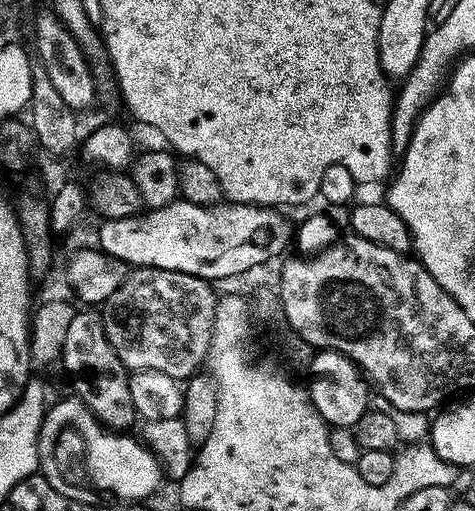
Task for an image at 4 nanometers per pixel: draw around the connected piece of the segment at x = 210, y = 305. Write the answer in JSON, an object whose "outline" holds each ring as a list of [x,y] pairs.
{"outline":[[[160,269],[135,270],[126,284],[110,298],[108,330],[112,347],[131,373],[147,371],[164,373],[179,381],[189,381],[207,366],[216,325],[216,309],[220,302],[209,282],[182,272],[162,272]]]}

